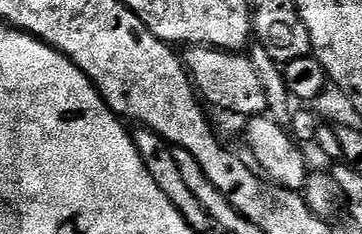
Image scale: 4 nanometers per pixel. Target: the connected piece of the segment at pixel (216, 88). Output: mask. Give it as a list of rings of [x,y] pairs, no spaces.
[[[192,47],[183,54],[182,60],[189,77],[192,78],[192,84],[196,86],[197,94],[213,110],[216,108],[225,109],[228,113],[241,113],[244,119],[259,117],[269,112],[268,89],[263,85],[251,58],[243,52]]]

